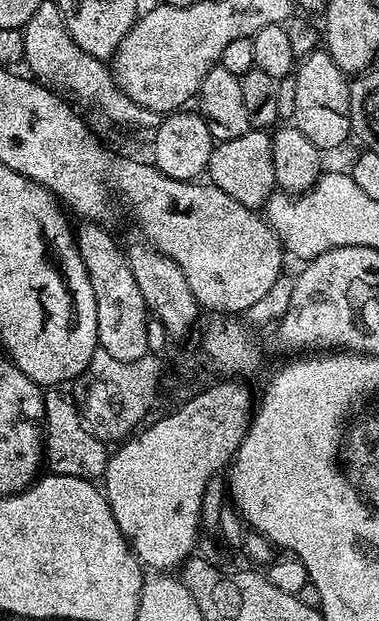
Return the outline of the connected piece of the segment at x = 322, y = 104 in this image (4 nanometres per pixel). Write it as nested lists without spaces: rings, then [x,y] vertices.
[[[319,49],[312,55],[298,60],[293,72],[295,79],[295,119],[298,127],[320,152],[327,153],[352,138],[351,118],[349,117],[349,93],[351,84],[348,76],[333,61],[326,49]]]

